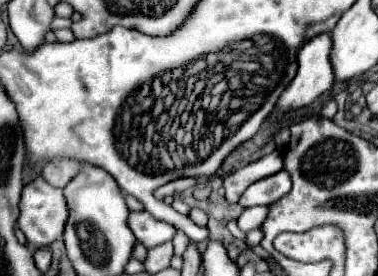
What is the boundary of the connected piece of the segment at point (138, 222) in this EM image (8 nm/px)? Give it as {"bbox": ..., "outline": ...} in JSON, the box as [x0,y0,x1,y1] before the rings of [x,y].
{"bbox":[127,211,175,249],"outline":[[[131,211],[129,219],[127,219],[127,225],[133,231],[133,235],[137,237],[137,241],[143,243],[147,249],[157,247],[161,243],[167,243],[175,235],[173,225],[169,225],[165,221],[157,221],[147,211]]]}

